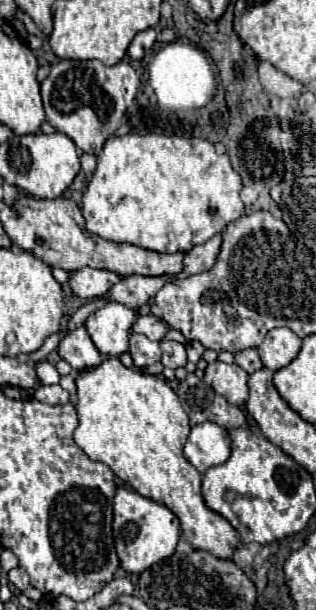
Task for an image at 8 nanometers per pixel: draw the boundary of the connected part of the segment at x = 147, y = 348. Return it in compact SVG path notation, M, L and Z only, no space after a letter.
M130 334L130 356L138 368L146 368L160 360L160 356L162 356L160 344L150 342L142 334Z

